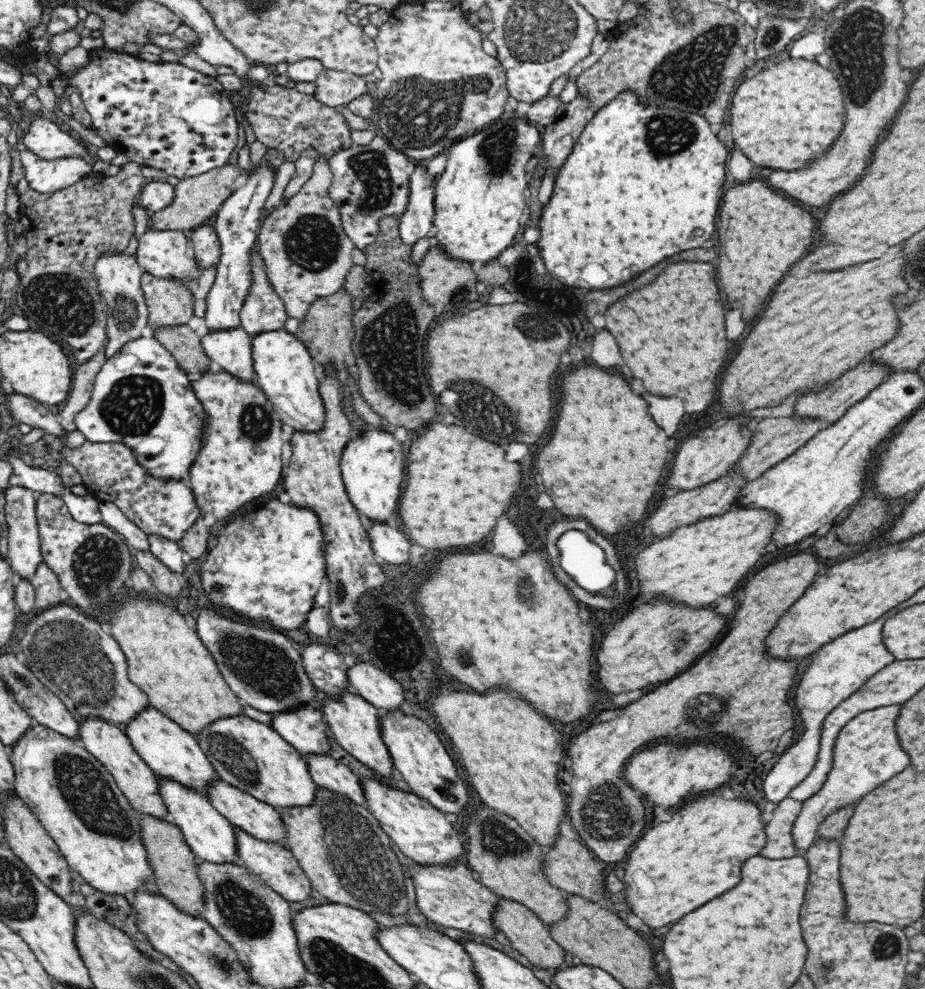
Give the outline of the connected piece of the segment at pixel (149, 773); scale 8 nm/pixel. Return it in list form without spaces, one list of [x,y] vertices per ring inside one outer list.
[[[88,718],[77,723],[79,724],[81,745],[112,774],[117,786],[129,800],[131,806],[142,815],[154,816],[172,824],[170,813],[159,793],[159,777],[144,763],[144,760],[132,747],[130,739],[122,733],[118,725],[96,718]]]

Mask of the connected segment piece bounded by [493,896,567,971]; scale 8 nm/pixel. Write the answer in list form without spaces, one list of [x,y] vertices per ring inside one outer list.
[[[500,896],[497,906],[493,912],[493,925],[501,935],[504,934],[508,938],[510,944],[517,952],[523,954],[533,965],[539,968],[554,971],[558,967],[567,964],[566,958],[564,958],[564,950],[551,937],[546,923],[540,920],[540,917],[536,913],[512,899]]]

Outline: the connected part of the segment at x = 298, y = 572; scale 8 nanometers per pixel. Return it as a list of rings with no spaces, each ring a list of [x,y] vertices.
[[[276,498],[256,506],[242,520],[230,520],[222,526],[224,531],[216,538],[216,546],[210,547],[209,554],[204,556],[201,580],[204,590],[232,592],[208,592],[212,596],[209,599],[254,623],[266,622],[284,631],[298,631],[313,608],[314,595],[326,575],[320,526],[314,509],[284,504]]]

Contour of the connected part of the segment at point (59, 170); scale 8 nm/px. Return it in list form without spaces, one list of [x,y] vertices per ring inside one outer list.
[[[27,148],[20,152],[20,157],[28,185],[42,194],[55,193],[57,190],[72,186],[92,172],[90,163],[72,155],[46,160]]]

